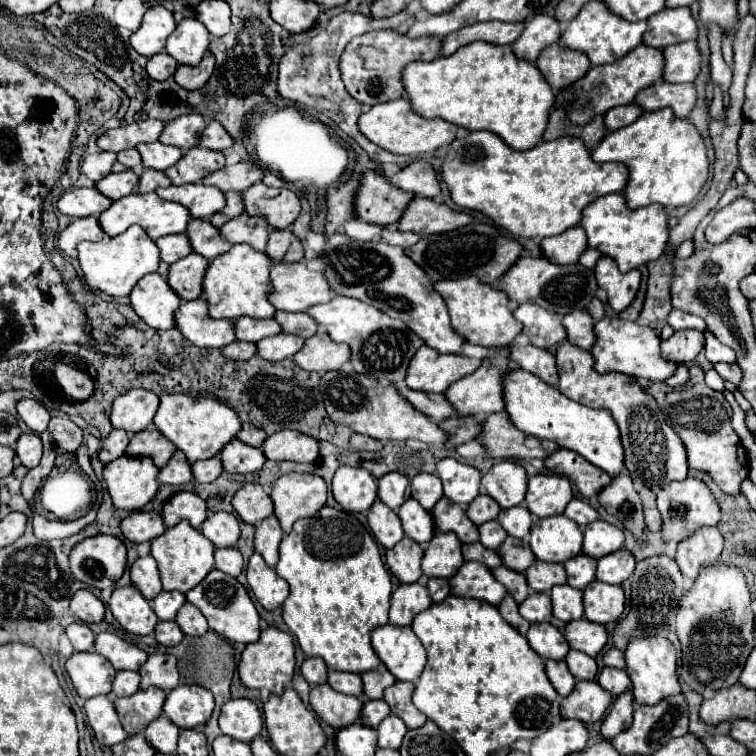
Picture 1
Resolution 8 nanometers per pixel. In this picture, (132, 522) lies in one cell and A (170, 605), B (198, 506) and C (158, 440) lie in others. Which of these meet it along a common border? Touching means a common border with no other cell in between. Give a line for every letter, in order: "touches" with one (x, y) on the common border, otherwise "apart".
A: apart
B: touches (163, 520)
C: apart

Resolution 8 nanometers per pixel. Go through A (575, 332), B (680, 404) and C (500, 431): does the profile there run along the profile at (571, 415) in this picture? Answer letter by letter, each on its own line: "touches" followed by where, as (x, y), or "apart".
A: apart
B: apart
C: touches (530, 434)

